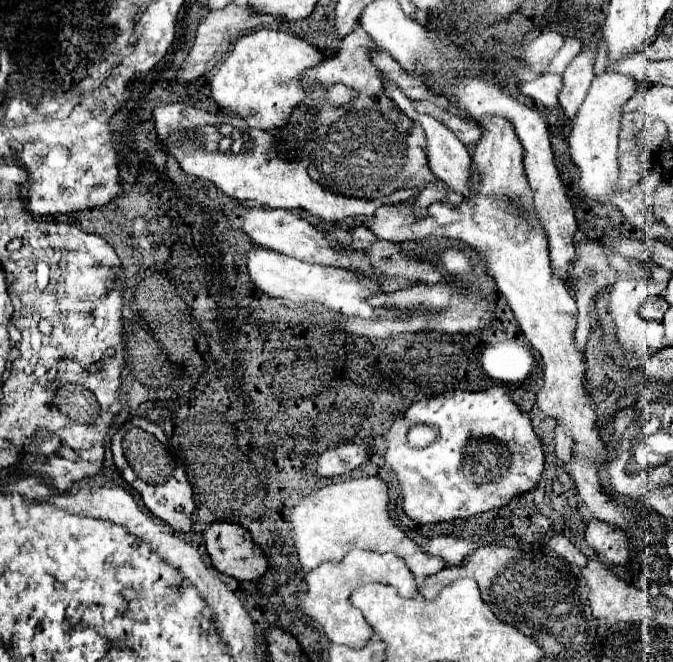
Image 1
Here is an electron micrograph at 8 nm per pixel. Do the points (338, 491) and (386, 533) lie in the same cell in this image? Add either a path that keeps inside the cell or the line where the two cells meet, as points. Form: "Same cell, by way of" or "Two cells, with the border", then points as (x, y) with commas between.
Same cell, by way of (359, 519)

